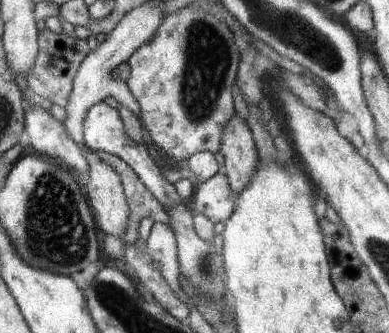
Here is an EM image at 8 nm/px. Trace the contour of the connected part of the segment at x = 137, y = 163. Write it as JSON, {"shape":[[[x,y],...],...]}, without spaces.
{"shape":[[[100,101],[100,103],[96,103],[96,105],[92,105],[92,107],[88,109],[88,115],[86,115],[86,119],[84,119],[84,141],[86,141],[85,145],[90,149],[94,149],[94,151],[100,150],[115,156],[120,156],[132,167],[134,173],[138,175],[140,181],[146,186],[146,189],[154,195],[154,199],[156,199],[164,209],[172,209],[174,205],[183,203],[182,197],[178,194],[174,184],[164,178],[160,172],[160,165],[155,163],[154,159],[150,156],[147,145],[136,143],[136,141],[127,134],[124,122],[118,110],[109,106],[106,102]]]}

